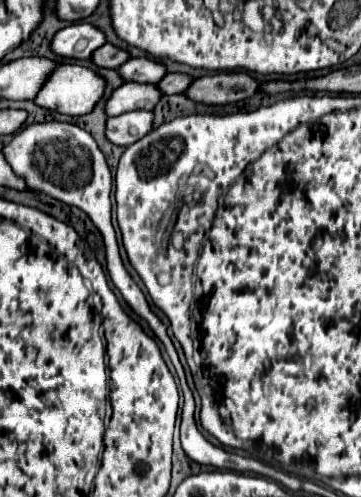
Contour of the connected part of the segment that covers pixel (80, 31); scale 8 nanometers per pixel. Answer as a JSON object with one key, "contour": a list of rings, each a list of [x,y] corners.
{"contour":[[[72,24],[62,28],[54,38],[52,38],[52,52],[62,58],[76,58],[76,60],[86,60],[96,48],[106,44],[104,34],[94,28],[92,24]]]}

